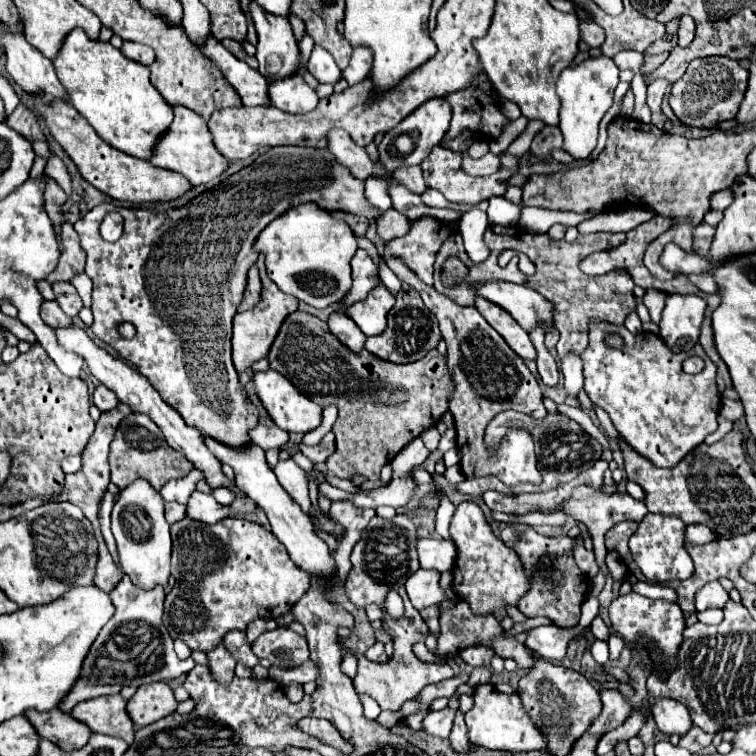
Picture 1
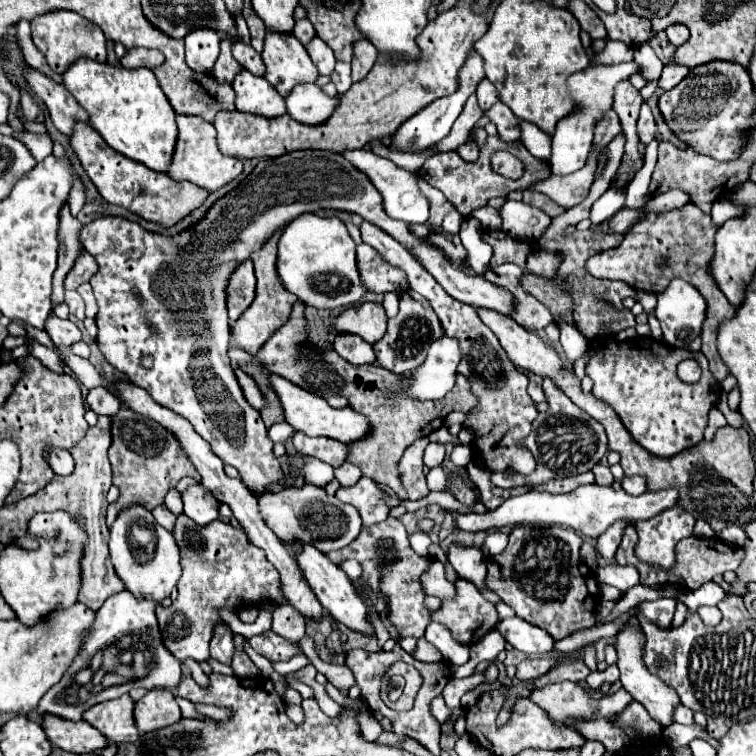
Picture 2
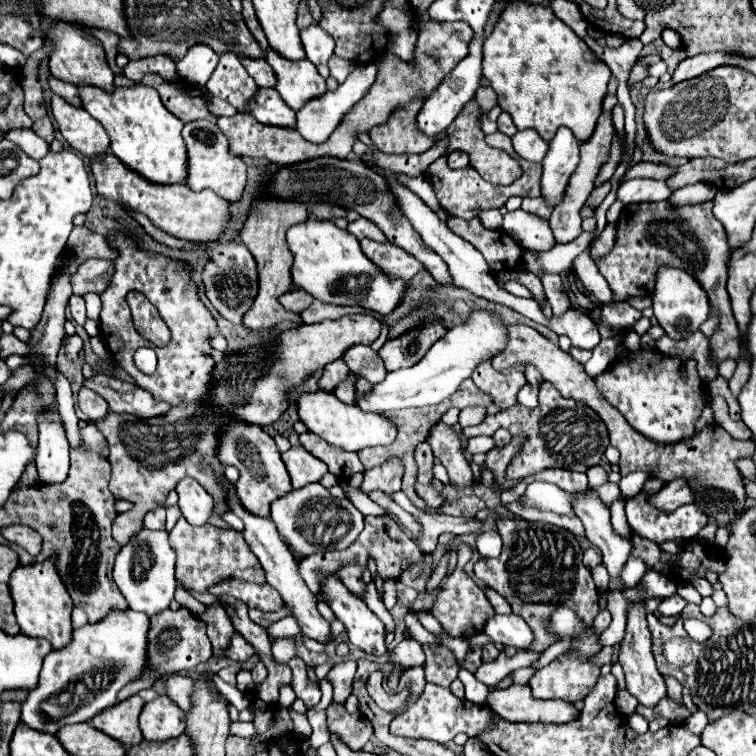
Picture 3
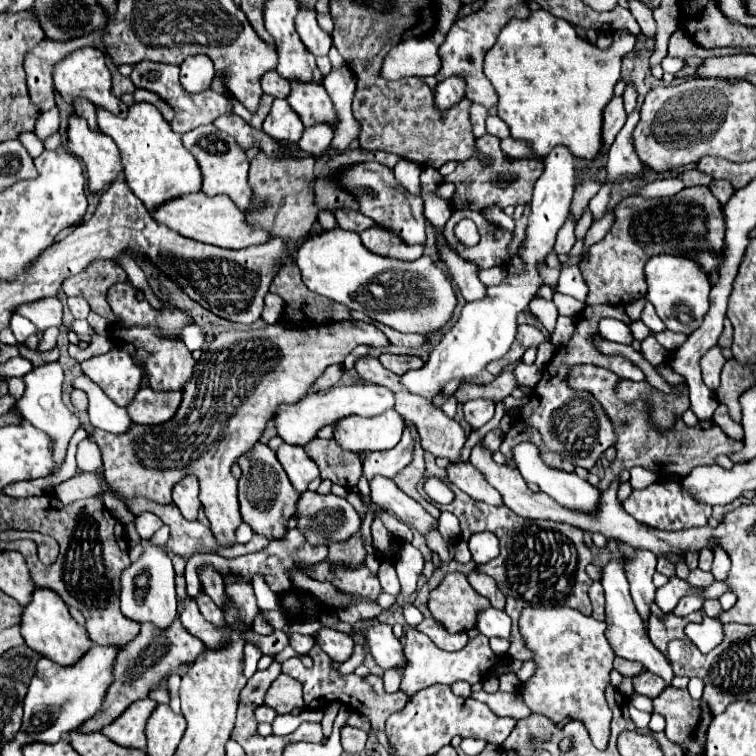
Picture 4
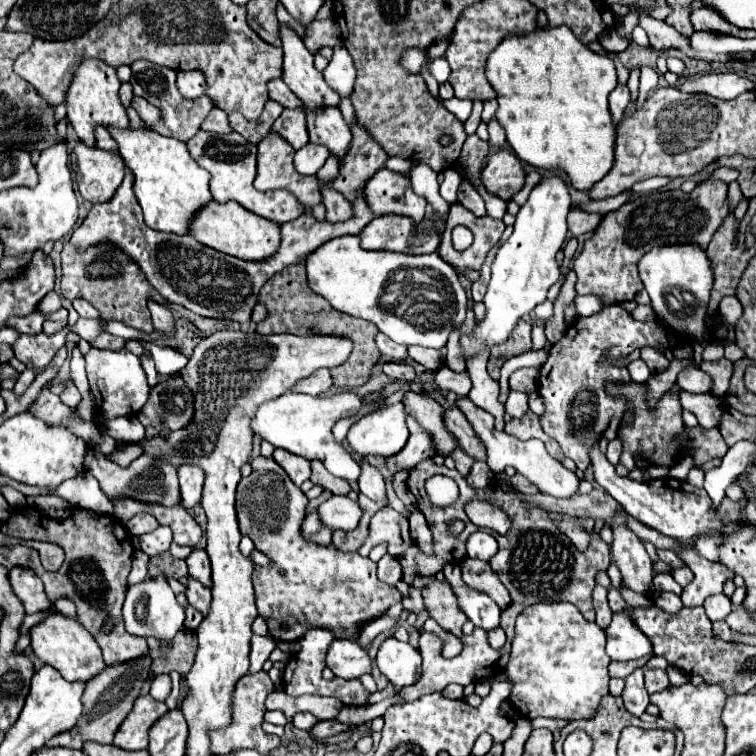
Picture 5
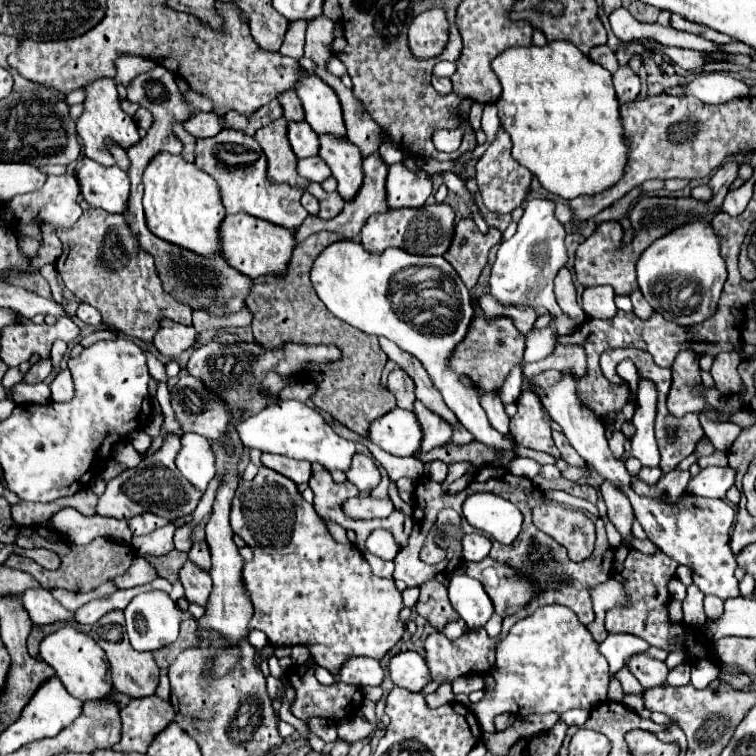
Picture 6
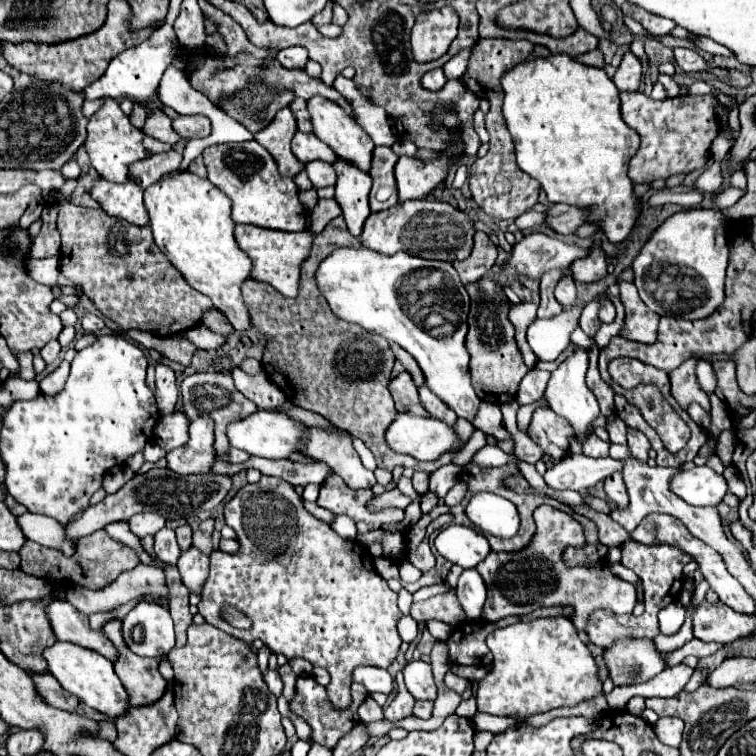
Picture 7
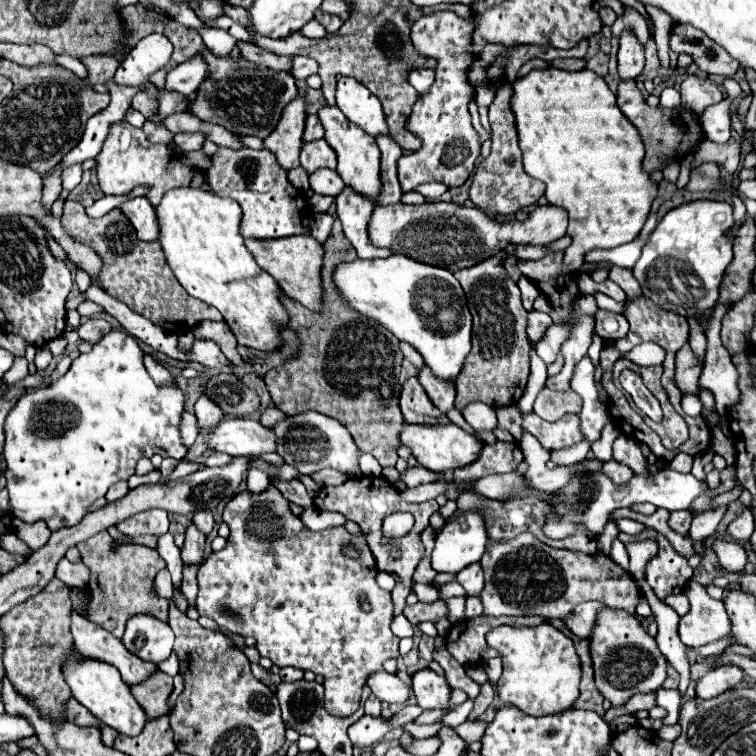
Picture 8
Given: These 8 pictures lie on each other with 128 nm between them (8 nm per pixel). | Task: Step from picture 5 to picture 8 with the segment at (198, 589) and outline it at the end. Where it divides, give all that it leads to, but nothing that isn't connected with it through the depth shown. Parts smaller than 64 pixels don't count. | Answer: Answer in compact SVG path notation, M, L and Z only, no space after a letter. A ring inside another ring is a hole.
M194 524L186 530L186 542L182 548L182 562L184 566L200 566L204 558L204 542L206 536L194 528Z

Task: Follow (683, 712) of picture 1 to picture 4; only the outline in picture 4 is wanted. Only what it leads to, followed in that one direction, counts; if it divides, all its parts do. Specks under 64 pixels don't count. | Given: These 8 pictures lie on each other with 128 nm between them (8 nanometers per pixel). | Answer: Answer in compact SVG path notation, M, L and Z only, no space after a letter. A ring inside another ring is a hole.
M636 550L636 556L626 560L626 578L630 582L630 594L642 622L648 620L650 604L654 602L656 586L652 584L652 576L656 572L656 560L656 554L648 550ZM642 670L640 674L632 676L632 686L634 686L634 692L638 692L642 696L648 696L650 700L654 700L666 688L664 680L660 676L654 676L648 670Z

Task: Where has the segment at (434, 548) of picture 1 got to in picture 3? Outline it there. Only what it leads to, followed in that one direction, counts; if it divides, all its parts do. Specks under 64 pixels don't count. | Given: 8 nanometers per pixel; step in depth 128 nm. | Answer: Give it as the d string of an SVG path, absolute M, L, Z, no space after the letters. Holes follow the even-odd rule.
M372 492L370 494L370 498L376 502L376 504L380 504L384 510L388 510L388 514L392 514L392 516L396 516L398 518L398 522L404 526L404 528L408 528L410 530L410 534L414 536L414 540L418 540L418 536L420 536L420 524L416 522L416 518L414 516L410 516L410 514L406 514L400 506L396 506L392 500L388 500L386 496L382 496L380 492Z

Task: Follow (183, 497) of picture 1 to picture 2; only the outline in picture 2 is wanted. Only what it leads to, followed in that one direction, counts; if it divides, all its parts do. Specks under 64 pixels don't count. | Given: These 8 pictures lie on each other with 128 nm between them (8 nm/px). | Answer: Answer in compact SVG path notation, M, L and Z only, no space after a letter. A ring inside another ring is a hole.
M172 488L168 494L166 494L166 502L164 502L168 508L172 508L174 514L182 514L182 494Z

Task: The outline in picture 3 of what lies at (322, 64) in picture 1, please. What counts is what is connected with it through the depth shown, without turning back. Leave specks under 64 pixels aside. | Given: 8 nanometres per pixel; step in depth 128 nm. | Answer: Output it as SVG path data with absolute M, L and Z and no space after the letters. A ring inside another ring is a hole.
M312 24L306 30L302 30L300 36L302 36L304 50L306 50L306 58L310 62L314 62L314 66L328 64L328 60L334 54L334 40L332 40L332 36L322 32L322 28L318 28L316 24Z

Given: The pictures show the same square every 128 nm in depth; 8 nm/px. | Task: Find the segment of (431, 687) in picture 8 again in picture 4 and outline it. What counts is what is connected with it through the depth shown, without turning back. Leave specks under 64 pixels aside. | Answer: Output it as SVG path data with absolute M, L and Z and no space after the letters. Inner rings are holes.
M378 618L362 620L364 628L358 630L358 634L364 638L364 644L368 652L374 656L374 660L384 668L400 668L406 664L406 656L402 652L402 644L398 638L394 638L392 628Z

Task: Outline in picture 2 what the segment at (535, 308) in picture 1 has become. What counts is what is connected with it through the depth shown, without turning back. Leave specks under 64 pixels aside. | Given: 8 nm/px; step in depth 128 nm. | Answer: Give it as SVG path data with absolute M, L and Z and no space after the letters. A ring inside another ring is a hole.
M296 150L276 158L260 160L254 166L254 170L232 192L228 192L226 196L222 196L212 204L212 208L206 212L202 220L178 232L176 236L150 232L142 228L138 222L120 216L98 218L94 222L84 224L80 230L80 242L98 262L98 272L90 278L90 284L98 304L96 342L100 352L114 368L124 372L134 384L146 388L146 392L150 392L150 396L158 404L186 418L194 426L194 430L212 446L212 450L222 458L222 462L232 464L240 472L244 484L256 494L262 494L270 490L270 486L274 486L276 482L282 482L284 472L280 462L272 456L274 444L266 436L266 426L260 418L260 412L248 404L242 386L234 374L234 368L230 366L228 358L230 324L226 310L226 298L228 298L226 288L234 270L244 260L250 260L254 252L262 250L262 246L270 240L274 232L282 230L290 220L294 220L302 212L316 212L322 208L360 214L366 222L388 232L392 238L404 244L418 258L418 262L436 278L436 282L458 302L476 308L478 306L490 308L500 314L512 314L516 298L508 288L492 284L484 276L472 276L458 270L442 252L422 244L410 232L410 226L406 222L398 222L386 216L378 190L370 184L370 180L362 172L352 168L350 162L346 162L344 156L336 152ZM144 356L154 358L152 368L142 366Z

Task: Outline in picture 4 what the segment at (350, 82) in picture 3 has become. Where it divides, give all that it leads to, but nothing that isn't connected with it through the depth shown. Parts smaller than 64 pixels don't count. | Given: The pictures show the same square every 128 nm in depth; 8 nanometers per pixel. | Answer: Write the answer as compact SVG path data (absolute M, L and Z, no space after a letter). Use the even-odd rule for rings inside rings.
M428 36L406 38L390 50L380 76L386 80L400 80L406 76L434 76L440 68L438 46ZM314 124L304 128L304 134L298 146L310 154L324 154L332 142L332 136L334 136L334 130L330 124Z

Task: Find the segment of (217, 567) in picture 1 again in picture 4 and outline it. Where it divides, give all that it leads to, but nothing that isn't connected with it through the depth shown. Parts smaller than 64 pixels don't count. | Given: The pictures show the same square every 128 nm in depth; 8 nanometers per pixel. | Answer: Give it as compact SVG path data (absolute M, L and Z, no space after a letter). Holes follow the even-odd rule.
M146 498L124 500L124 502L134 516L140 512L146 512L146 510L158 514L160 520L170 526L170 538L166 542L166 548L182 558L190 558L200 548L216 548L218 546L218 540L214 538L212 530L206 528L204 524L200 524L198 520L194 520L194 522L184 520L182 514L178 512L176 504L156 504ZM176 618L174 624L170 624L168 628L158 628L150 622L142 624L142 630L140 634L130 642L126 644L126 652L122 652L122 656L118 658L118 664L116 664L116 680L114 684L110 686L110 692L106 694L106 700L100 708L100 712L86 720L86 724L82 724L82 732L96 732L100 730L102 726L110 724L114 718L118 718L132 702L140 700L140 698L146 698L150 690L158 688L158 684L170 676L172 672L176 672L178 668L186 666L186 664L192 664L200 654L204 654L206 646L202 644L202 640L198 640L194 634L190 634L182 622Z

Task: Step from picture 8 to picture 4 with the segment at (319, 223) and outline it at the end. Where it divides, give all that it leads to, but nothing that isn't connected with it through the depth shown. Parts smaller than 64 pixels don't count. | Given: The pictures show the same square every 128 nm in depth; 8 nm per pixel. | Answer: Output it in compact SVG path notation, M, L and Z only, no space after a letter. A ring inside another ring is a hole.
M342 210L342 212L334 212L334 216L336 216L340 228L356 232L356 234L362 234L366 228L372 228L376 224L368 216L362 216L360 212L346 212L346 210Z

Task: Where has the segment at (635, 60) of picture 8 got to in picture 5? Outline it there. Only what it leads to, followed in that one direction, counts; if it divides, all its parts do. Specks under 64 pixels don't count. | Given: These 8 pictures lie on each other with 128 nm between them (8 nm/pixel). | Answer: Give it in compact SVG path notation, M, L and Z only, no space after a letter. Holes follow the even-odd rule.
M616 86L616 90L612 90L610 100L608 100L608 104L610 104L610 114L612 114L612 120L614 120L614 126L618 126L618 122L622 120L628 102L630 102L630 92L628 92L628 88L626 88L626 86Z

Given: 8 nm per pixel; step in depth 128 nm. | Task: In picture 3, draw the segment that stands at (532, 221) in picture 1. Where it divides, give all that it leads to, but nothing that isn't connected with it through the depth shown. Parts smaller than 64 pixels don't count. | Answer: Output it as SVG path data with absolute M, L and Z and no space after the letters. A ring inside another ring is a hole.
M636 178L636 180L626 180L618 192L616 200L622 204L632 204L632 202L658 202L666 200L670 196L670 188L666 188L664 182L658 180L648 180L648 178Z

